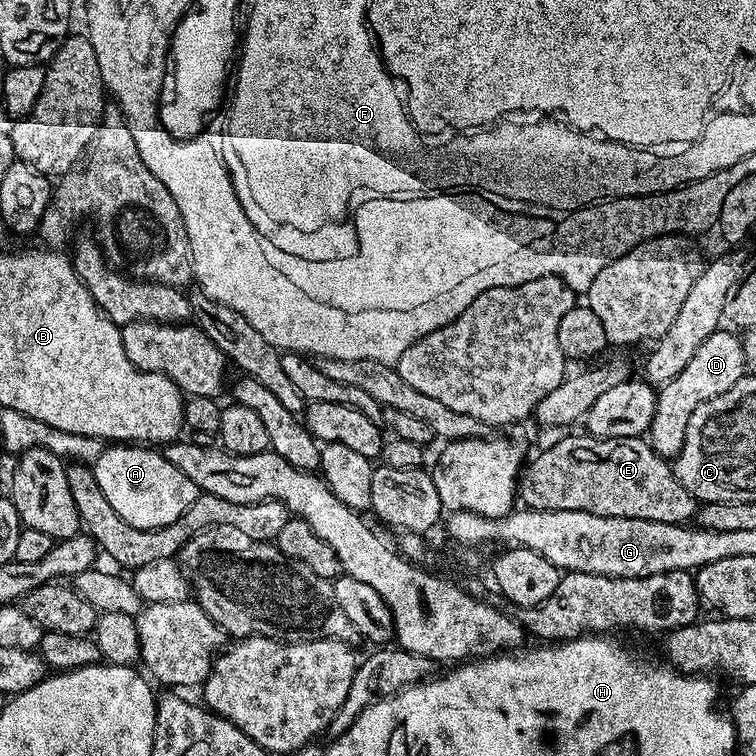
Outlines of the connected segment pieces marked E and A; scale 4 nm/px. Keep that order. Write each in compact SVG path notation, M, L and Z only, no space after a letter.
M565 434L562 442L535 454L519 473L518 500L525 508L582 510L667 524L688 524L698 511L698 501L678 482L673 465L658 455L647 439L631 436L601 440L587 434Z
M116 442L105 447L104 453L92 465L94 478L98 478L98 486L102 486L102 494L106 494L106 502L118 510L118 514L130 526L139 528L161 528L170 526L196 501L201 490L177 470L164 456L163 451L152 446L137 446L132 442Z

